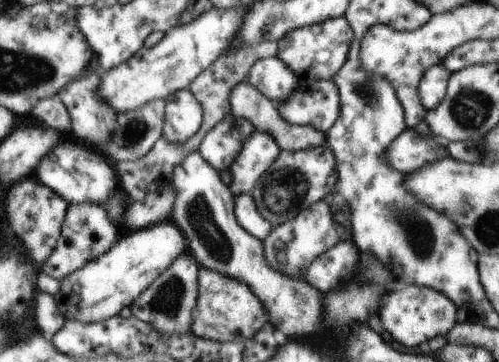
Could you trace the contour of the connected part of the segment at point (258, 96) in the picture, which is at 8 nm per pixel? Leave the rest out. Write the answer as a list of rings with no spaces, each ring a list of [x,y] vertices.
[[[247,81],[240,82],[232,88],[228,96],[229,113],[236,119],[246,119],[250,122],[254,130],[268,134],[279,146],[280,151],[286,150],[303,150],[312,146],[324,144],[325,136],[312,126],[299,126],[296,124],[289,124],[279,117],[277,109],[274,104],[264,97],[257,89],[254,89]]]

